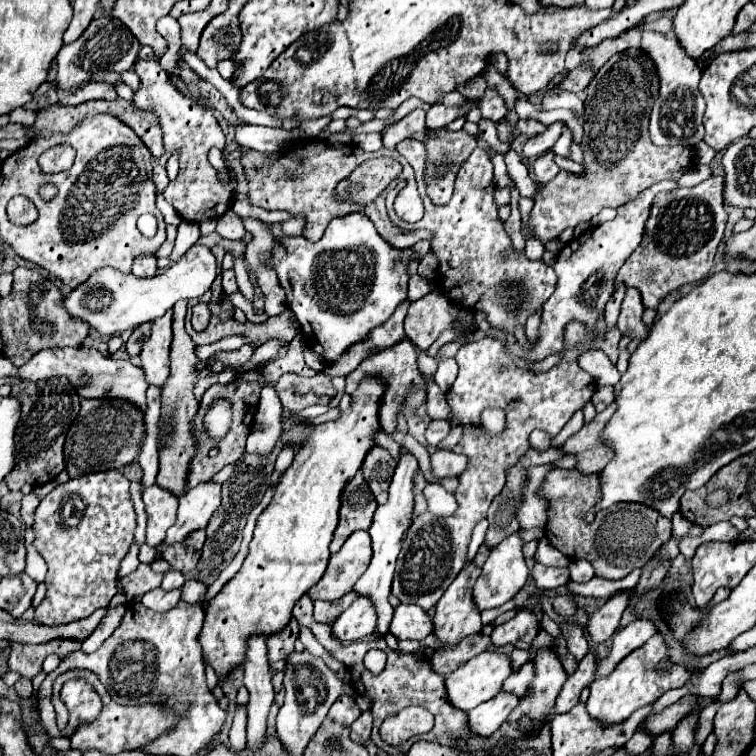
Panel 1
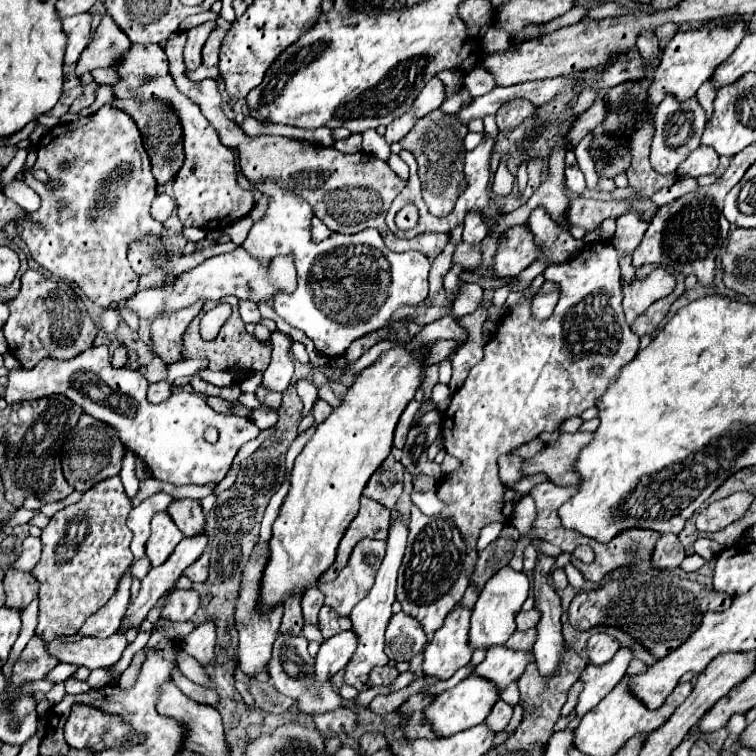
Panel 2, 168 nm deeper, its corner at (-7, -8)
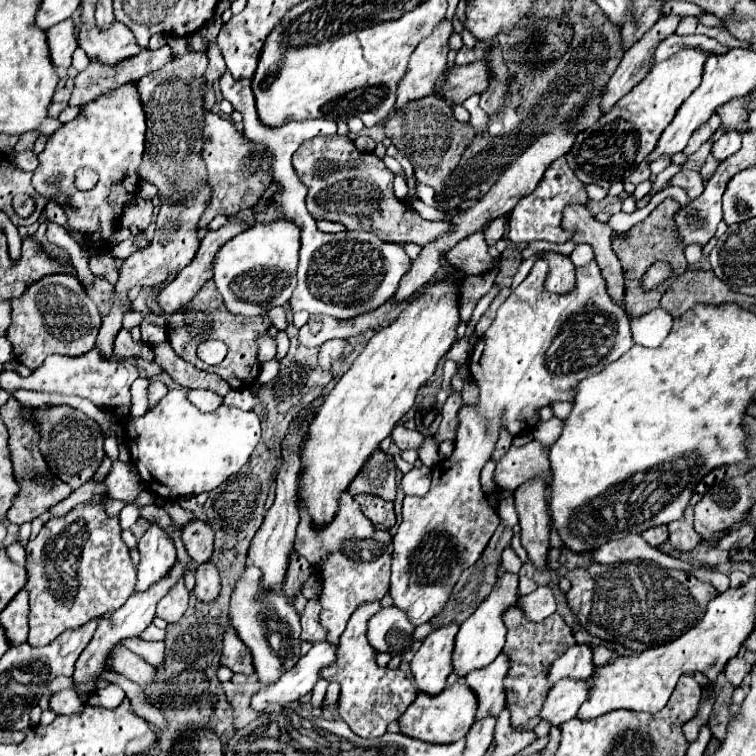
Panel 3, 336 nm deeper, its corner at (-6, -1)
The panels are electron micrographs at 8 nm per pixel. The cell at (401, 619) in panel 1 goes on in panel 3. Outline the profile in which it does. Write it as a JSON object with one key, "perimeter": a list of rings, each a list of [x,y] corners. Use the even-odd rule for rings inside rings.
{"perimeter":[[[381,608],[367,622],[367,640],[377,652],[397,652],[401,654],[411,646],[411,634],[415,626],[407,620],[405,612],[399,608]]]}

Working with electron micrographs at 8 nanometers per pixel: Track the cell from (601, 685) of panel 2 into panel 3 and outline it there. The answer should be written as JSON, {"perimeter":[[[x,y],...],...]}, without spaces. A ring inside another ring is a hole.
{"perimeter":[[[561,680],[555,688],[549,690],[547,700],[539,712],[541,720],[547,720],[551,726],[561,726],[563,722],[575,718],[579,704],[587,698],[587,680]]]}

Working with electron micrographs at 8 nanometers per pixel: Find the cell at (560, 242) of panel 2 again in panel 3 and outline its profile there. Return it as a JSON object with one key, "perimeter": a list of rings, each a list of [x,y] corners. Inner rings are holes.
{"perimeter":[[[545,252],[543,256],[549,264],[549,274],[545,288],[555,294],[569,294],[575,288],[575,268],[569,260],[569,256],[557,254],[557,252]]]}

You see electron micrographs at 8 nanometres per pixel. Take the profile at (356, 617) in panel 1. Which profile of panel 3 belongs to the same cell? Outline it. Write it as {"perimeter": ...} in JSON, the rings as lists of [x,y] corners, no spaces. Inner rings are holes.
{"perimeter":[[[327,642],[313,644],[313,648],[277,682],[263,686],[251,700],[251,708],[265,712],[271,706],[287,706],[297,702],[307,692],[313,690],[315,682],[319,680],[321,668],[335,660],[335,646]]]}

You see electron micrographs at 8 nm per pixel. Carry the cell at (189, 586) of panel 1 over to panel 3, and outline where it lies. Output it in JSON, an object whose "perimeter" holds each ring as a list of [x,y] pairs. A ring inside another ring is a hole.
{"perimeter":[[[181,576],[177,584],[167,592],[167,596],[157,604],[157,616],[163,618],[165,622],[177,622],[187,610],[187,602],[189,602],[189,592]]]}

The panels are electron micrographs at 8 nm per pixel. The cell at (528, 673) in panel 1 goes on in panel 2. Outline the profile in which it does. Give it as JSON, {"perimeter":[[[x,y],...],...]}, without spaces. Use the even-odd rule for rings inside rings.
{"perimeter":[[[500,699],[500,701],[492,707],[490,715],[486,717],[486,723],[488,723],[496,733],[500,733],[500,731],[504,731],[506,725],[510,723],[510,719],[512,719],[512,711],[514,711],[514,707]]]}

